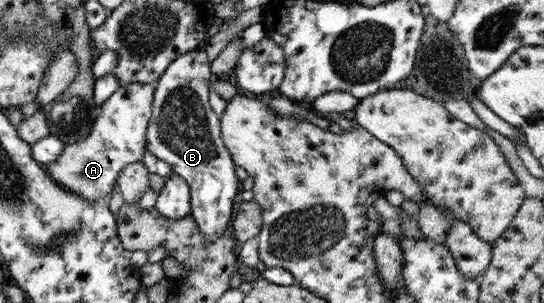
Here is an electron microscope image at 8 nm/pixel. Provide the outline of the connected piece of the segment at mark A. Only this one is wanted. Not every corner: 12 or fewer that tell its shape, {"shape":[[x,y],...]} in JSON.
{"shape":[[155,83],[120,85],[44,171],[87,204],[141,160]]}

